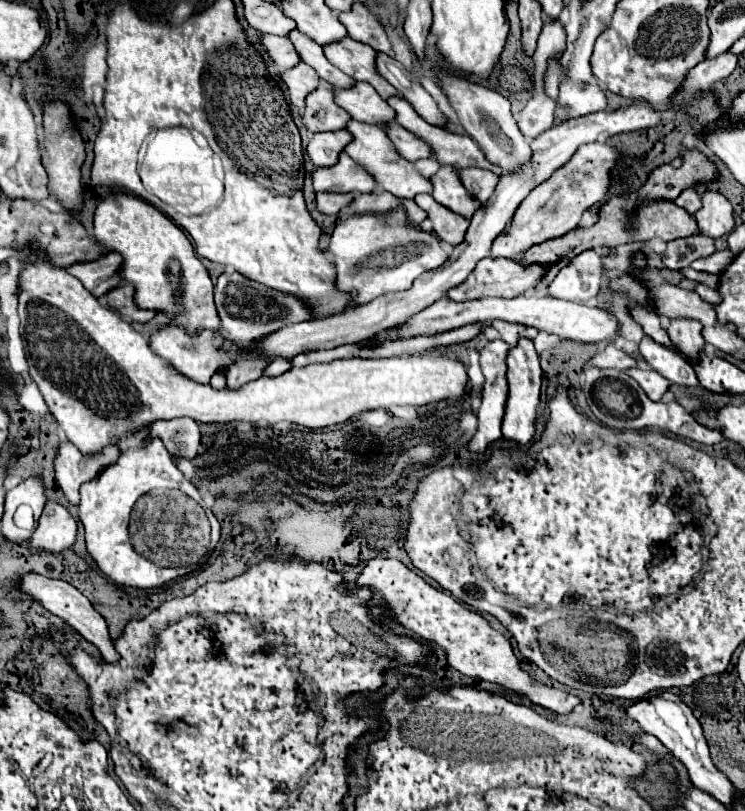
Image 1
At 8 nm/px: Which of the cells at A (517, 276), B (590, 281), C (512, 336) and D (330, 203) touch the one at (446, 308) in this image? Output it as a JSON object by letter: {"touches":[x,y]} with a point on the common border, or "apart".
{"A":{"touches":[486,297]},"B":{"touches":[568,299]},"C":{"touches":[517,323]},"D":"apart"}

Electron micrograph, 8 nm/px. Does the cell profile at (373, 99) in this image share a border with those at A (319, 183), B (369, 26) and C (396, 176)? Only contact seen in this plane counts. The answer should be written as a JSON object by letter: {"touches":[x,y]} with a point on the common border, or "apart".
{"A":"apart","B":"apart","C":{"touches":[366,123]}}

